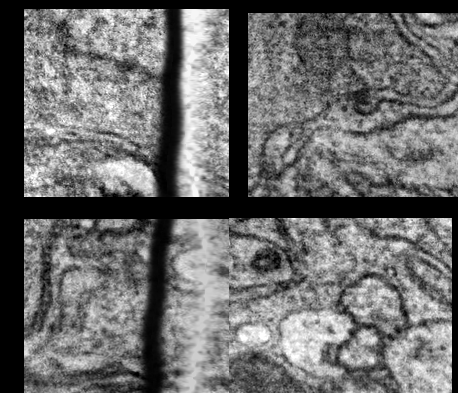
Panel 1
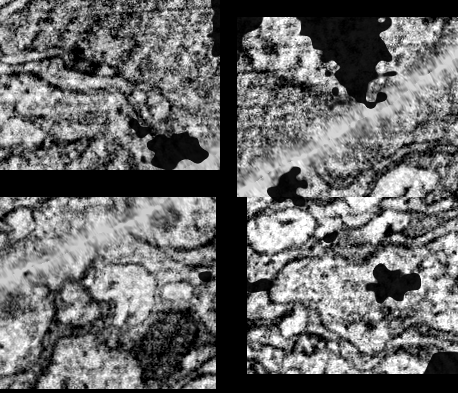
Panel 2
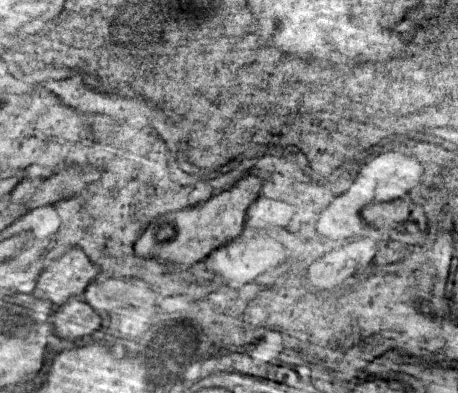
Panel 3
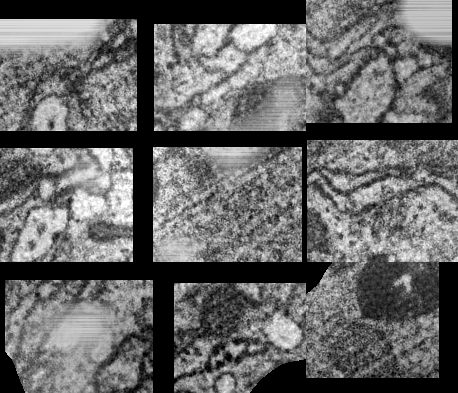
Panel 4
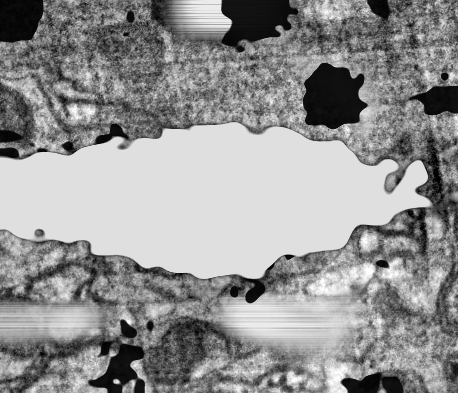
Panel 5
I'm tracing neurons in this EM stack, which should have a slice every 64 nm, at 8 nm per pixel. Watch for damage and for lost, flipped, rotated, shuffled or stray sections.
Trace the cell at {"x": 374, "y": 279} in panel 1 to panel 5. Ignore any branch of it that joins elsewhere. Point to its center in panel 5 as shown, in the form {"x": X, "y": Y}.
{"x": 61, "y": 289}

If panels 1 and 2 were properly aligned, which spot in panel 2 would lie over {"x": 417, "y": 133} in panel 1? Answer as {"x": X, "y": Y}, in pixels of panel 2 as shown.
{"x": 26, "y": 90}

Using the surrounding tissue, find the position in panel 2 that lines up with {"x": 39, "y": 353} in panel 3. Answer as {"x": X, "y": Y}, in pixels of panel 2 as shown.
{"x": 37, "y": 341}

